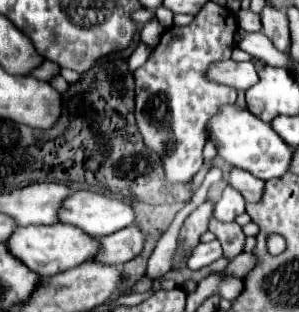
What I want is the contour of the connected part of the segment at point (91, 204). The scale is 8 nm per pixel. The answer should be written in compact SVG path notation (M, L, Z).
M75 191L65 197L57 211L61 223L75 225L91 237L105 237L133 225L133 209L119 199L93 191Z

